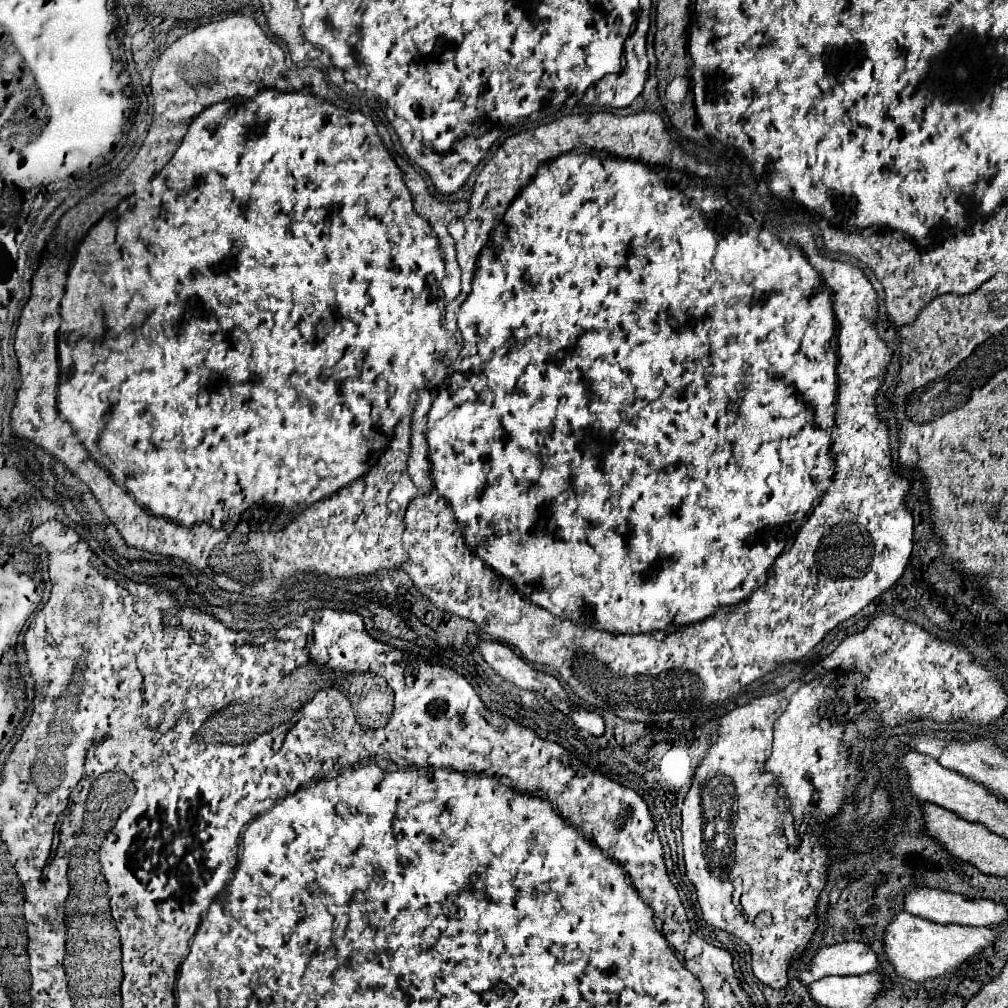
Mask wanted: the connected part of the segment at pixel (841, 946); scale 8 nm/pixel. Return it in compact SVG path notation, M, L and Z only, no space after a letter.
M838 943L822 947L814 953L804 969L798 969L798 979L802 985L818 981L828 975L862 975L878 969L878 959L874 951L862 943Z

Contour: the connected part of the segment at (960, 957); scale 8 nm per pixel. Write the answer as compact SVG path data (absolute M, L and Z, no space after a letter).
M900 911L884 929L884 953L892 963L896 977L922 983L928 979L944 977L962 967L970 957L994 943L998 929L990 927L962 927L962 925L936 925Z

